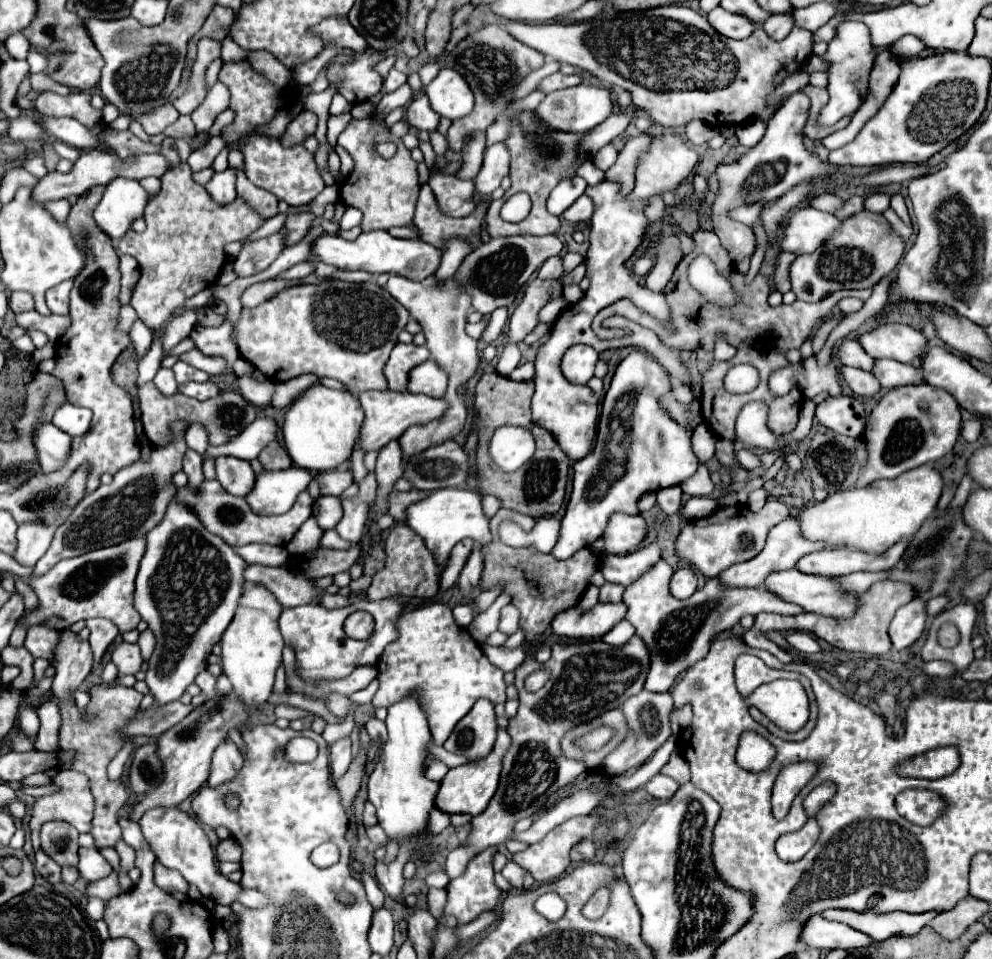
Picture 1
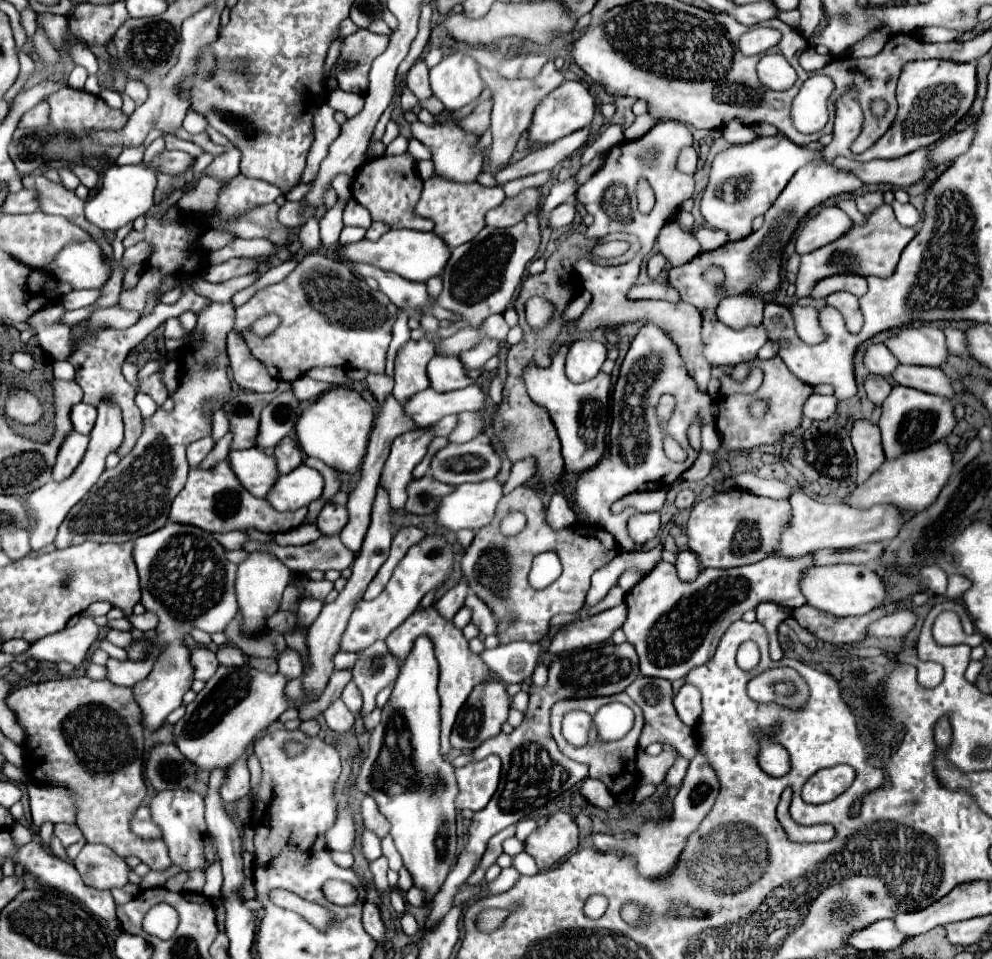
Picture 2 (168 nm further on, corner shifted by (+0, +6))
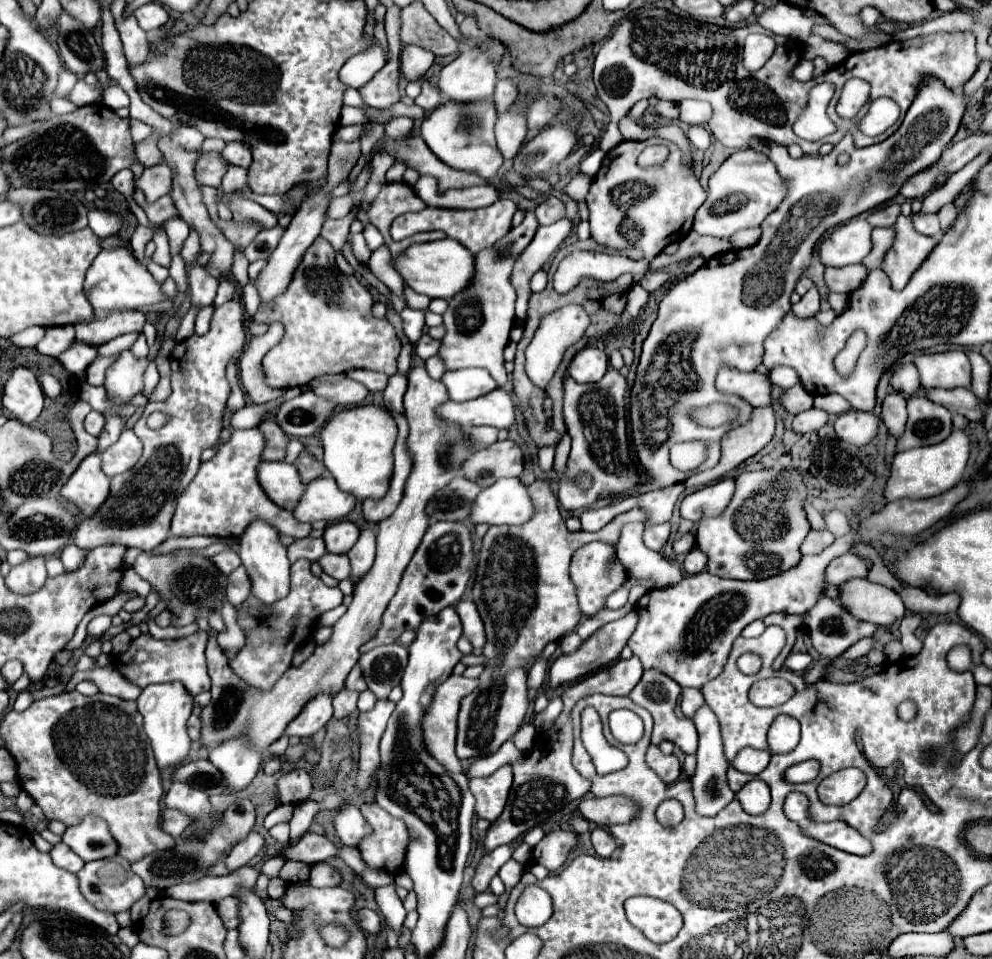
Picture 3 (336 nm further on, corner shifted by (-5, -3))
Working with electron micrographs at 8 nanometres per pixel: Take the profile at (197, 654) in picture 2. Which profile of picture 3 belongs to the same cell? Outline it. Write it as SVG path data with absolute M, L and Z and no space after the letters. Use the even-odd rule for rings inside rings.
M197 631L189 637L181 639L153 639L149 633L141 633L137 639L131 641L129 649L115 657L115 669L133 685L145 689L151 683L167 683L167 681L179 681L189 691L189 695L199 695L203 691L209 691L211 679L207 675L207 663L205 663L205 645L207 645L207 633Z

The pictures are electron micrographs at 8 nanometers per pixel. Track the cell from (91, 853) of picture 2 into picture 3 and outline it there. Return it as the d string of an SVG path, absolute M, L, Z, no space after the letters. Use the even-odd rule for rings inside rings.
M111 857L103 861L91 861L85 863L85 867L77 873L81 893L89 903L93 903L97 909L109 911L109 913L121 913L129 911L135 901L139 901L145 895L143 881L129 869L129 863L123 857Z

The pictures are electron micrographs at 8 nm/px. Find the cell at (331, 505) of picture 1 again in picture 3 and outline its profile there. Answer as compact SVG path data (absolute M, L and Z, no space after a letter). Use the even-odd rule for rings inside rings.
M339 521L339 523L333 523L325 529L323 539L325 539L325 545L327 545L329 553L345 555L357 543L359 527L351 521Z

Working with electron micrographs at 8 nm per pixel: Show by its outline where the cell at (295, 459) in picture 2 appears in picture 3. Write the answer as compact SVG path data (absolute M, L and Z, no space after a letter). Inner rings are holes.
M301 451L299 459L295 461L295 467L299 469L299 475L301 475L303 483L311 483L313 479L319 479L325 473L323 463L307 451Z

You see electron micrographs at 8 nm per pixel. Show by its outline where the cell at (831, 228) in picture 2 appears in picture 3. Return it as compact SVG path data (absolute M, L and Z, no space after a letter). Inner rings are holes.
M851 219L835 227L831 233L827 233L827 237L819 247L823 265L845 267L845 265L861 263L861 259L873 247L871 231L873 227L865 219Z

